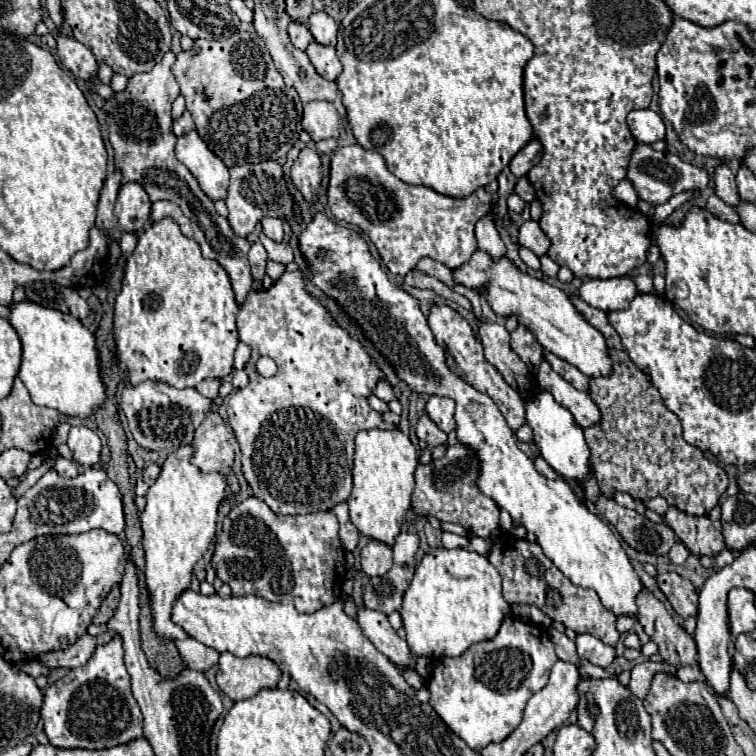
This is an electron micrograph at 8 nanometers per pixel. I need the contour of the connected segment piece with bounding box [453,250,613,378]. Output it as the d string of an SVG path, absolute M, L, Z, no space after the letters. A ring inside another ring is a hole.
M477 250L471 256L469 264L463 264L461 268L453 270L453 274L455 274L455 280L465 284L467 288L483 286L485 292L489 294L489 304L497 314L503 314L503 316L519 314L519 324L529 326L535 338L539 340L539 344L551 354L555 354L557 358L567 360L589 378L611 376L613 360L609 356L609 346L603 334L577 312L569 296L557 286L551 286L539 278L533 278L521 272L517 266L509 262L509 258L501 258L499 262L493 262L481 250Z

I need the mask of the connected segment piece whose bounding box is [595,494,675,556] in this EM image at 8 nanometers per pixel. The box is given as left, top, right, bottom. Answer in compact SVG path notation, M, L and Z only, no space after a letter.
M601 494L599 500L595 502L595 508L607 522L615 526L621 538L637 552L665 556L675 544L675 534L667 524L655 524L647 520L647 516L631 508L619 506L613 498L607 498Z

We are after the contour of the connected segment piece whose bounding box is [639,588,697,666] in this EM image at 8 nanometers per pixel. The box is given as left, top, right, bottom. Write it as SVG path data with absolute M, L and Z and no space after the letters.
M647 588L639 596L639 622L651 640L659 646L663 662L671 666L697 666L697 648L693 636L689 636L665 610Z

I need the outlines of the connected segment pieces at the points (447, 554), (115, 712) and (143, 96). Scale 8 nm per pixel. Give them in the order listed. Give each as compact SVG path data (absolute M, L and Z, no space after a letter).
M435 548L425 554L415 570L411 586L405 590L401 606L411 652L429 660L461 656L471 644L491 640L509 614L511 608L501 594L501 576L497 568L485 556L465 548Z
M119 636L109 644L99 644L85 666L69 670L65 678L45 690L41 718L49 742L57 748L101 750L143 736L143 716L131 694L131 680L123 664L123 646Z
M169 50L167 56L163 56L163 60L159 64L155 64L155 68L151 72L139 72L135 76L131 76L127 80L127 88L121 92L115 92L111 98L105 100L103 112L105 112L105 122L107 122L107 130L109 130L109 142L115 150L115 170L121 172L123 180L121 184L127 182L137 182L145 188L145 192L149 194L149 198L153 202L157 200L169 200L179 204L179 208L183 210L183 214L191 220L193 232L195 232L195 242L199 244L201 252L205 258L211 258L215 262L219 262L223 266L223 270L227 272L233 292L235 292L235 300L241 306L243 300L247 298L247 292L251 292L253 288L253 278L251 278L251 270L249 270L249 262L247 262L247 252L249 252L249 242L245 238L239 238L229 222L219 216L213 208L213 202L205 196L205 192L199 188L199 182L193 178L193 174L187 170L187 166L183 166L177 158L175 158L175 140L177 136L173 136L171 132L171 104L173 100L179 96L179 84L171 72L171 64L175 62L175 54Z

